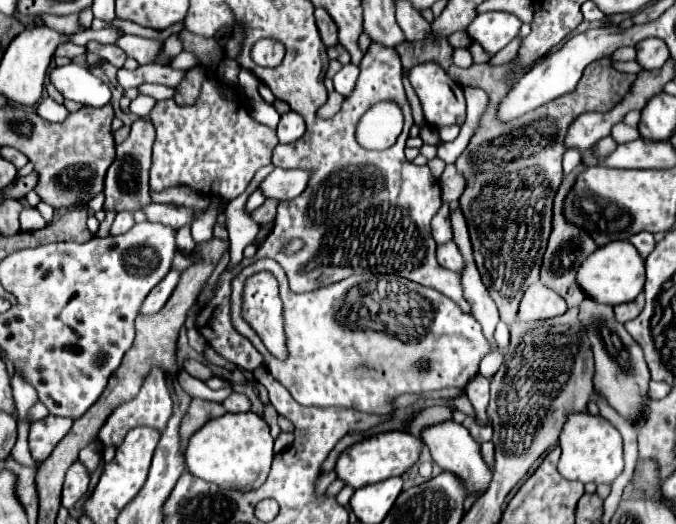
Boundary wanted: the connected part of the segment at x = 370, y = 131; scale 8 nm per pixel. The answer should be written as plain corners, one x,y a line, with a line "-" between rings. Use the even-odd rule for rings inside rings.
382,101
370,107
356,127
356,141
364,149
388,149
402,132
404,117
396,103

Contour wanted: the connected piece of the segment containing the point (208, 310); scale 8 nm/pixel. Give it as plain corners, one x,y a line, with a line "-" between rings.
230,269
222,271
218,283
216,283
216,291
212,295
212,299
204,305
204,309
200,311
200,315
196,317
196,329
202,333
202,337
206,341
212,341
212,347
216,347
216,353
232,363
236,363
240,369
246,371
254,371
258,367
264,365
264,357
252,347
252,343
238,335
230,323

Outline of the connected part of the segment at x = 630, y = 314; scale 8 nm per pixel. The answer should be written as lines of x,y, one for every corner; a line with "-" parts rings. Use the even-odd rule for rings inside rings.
640,293
640,295
638,295
634,301
630,301
630,303
616,305
616,307
614,307
616,321
618,321
618,323
626,323
626,321
634,319
636,315
640,315
642,309
644,309
644,293

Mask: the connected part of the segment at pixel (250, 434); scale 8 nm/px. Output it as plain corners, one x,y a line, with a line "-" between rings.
226,413
222,417
210,419
186,447
186,467
192,475
216,483
224,489
250,491
260,487
270,471
274,457
274,439
270,427
256,413

